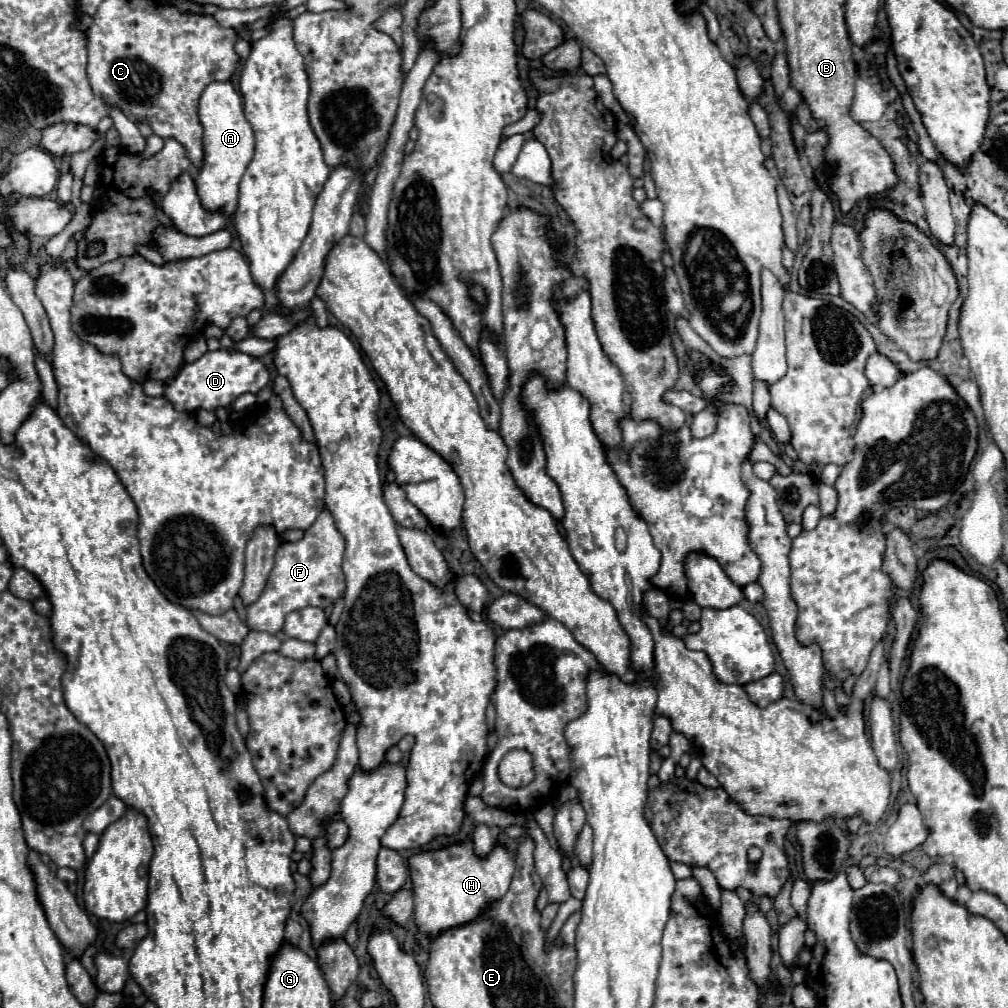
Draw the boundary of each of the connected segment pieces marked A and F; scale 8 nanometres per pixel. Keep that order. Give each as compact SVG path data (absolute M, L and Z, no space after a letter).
M230 79L214 81L204 89L198 105L198 117L204 129L204 165L196 175L198 195L208 211L220 211L232 217L238 207L240 179L254 155L254 131L244 117L242 95Z
M324 509L318 515L316 523L310 529L306 529L306 535L300 541L296 541L296 543L282 541L280 543L280 547L276 551L276 563L274 563L274 569L272 569L272 573L268 577L264 593L260 595L260 599L256 603L252 603L252 607L246 609L246 623L248 623L248 627L254 629L254 631L278 633L278 631L282 631L284 619L286 619L288 613L304 609L308 605L320 607L320 609L326 609L326 607L334 605L334 601L338 601L338 597L344 595L344 587L346 587L344 573L342 573L342 557L344 557L344 537L336 529L330 511Z

